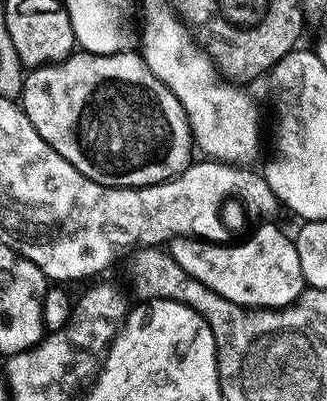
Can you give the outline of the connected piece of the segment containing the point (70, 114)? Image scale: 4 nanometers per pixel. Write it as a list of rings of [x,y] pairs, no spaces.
[[[80,49],[60,63],[49,63],[46,67],[33,67],[25,74],[24,91],[18,102],[24,108],[26,117],[30,117],[30,125],[34,125],[34,129],[38,129],[39,137],[42,137],[59,155],[66,157],[66,161],[70,161],[70,165],[74,165],[74,169],[78,169],[78,173],[90,177],[90,181],[94,181],[98,185],[106,185],[107,187],[158,185],[162,181],[174,178],[175,175],[181,175],[193,162],[194,140],[188,124],[188,115],[182,109],[178,97],[174,97],[172,90],[162,81],[158,81],[158,77],[154,77],[154,73],[147,67],[143,56],[136,51],[123,51],[113,55],[95,55]]]

